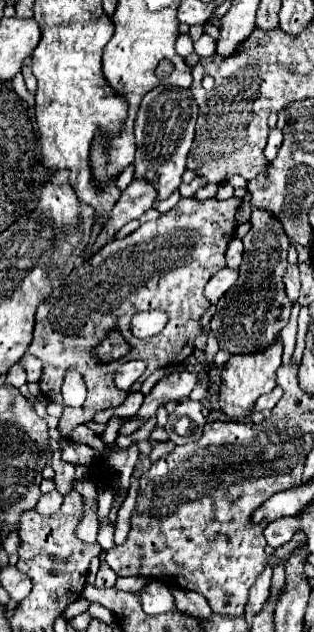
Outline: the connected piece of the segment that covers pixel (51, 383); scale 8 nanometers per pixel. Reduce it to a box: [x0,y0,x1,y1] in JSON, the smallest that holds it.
[28,197,242,437]

